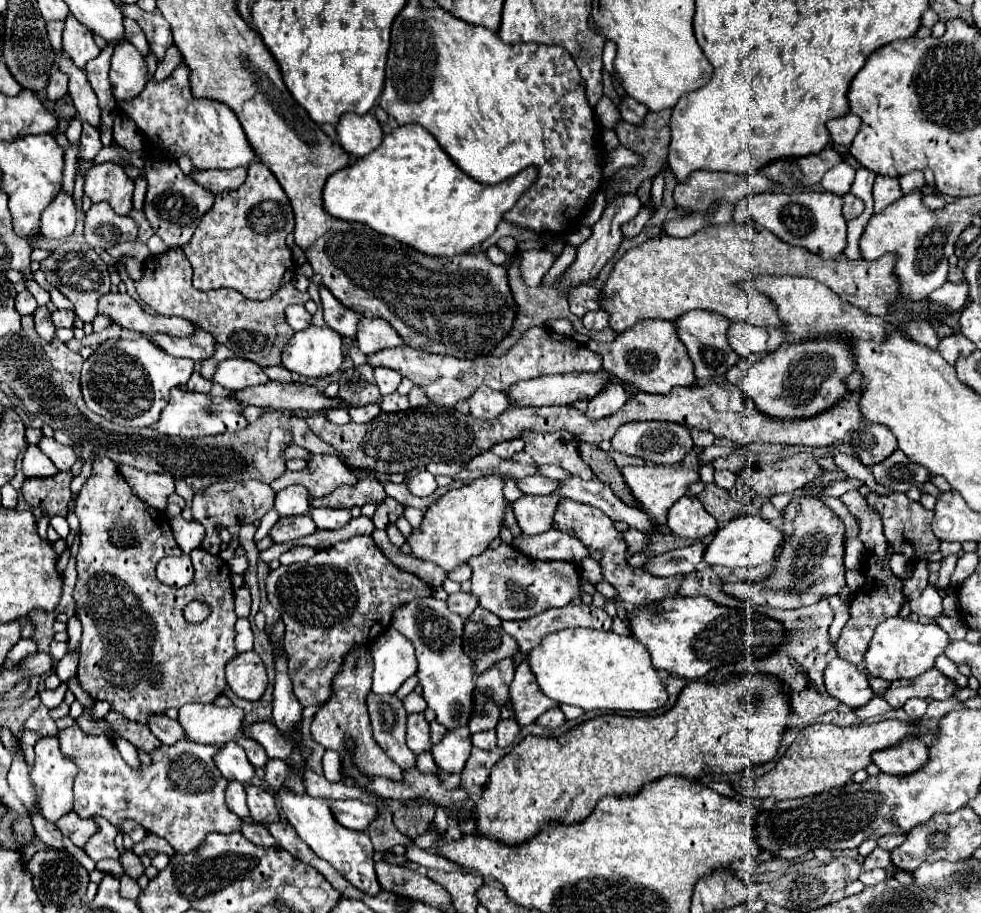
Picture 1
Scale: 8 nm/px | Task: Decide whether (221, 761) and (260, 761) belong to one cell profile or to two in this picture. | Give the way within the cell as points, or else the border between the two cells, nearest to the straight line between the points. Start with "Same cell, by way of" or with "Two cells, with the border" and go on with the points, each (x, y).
Two cells, with the border (236, 740), (237, 743), (244, 749), (244, 752), (246, 753), (248, 760), (250, 760), (250, 762), (255, 766), (255, 769), (258, 771)

